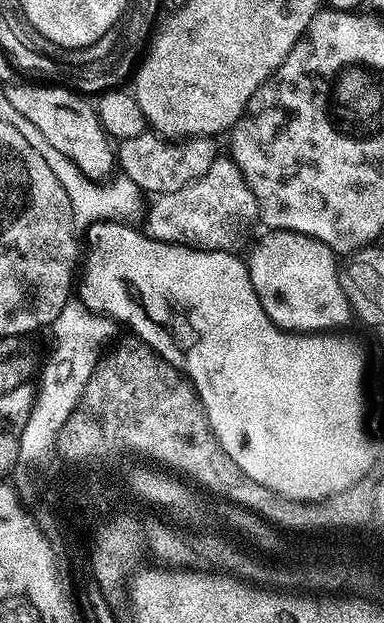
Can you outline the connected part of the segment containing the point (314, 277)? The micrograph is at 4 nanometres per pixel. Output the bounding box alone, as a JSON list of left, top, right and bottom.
[248,230,351,332]

